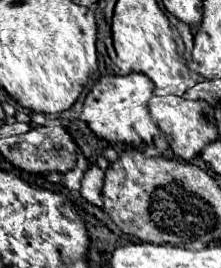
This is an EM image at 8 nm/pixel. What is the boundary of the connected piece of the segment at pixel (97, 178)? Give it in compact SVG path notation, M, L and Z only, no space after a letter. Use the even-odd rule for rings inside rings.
M92 165L86 173L84 173L84 179L82 179L82 189L80 189L80 195L96 205L96 207L102 207L102 185L104 185L104 171L96 165Z

